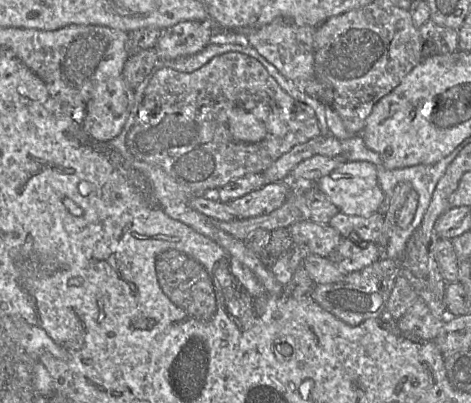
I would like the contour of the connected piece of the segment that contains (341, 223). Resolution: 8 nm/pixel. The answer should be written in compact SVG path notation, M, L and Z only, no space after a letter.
M338 212L328 225L336 229L343 238L378 243L383 230L384 216L377 212L368 217Z

